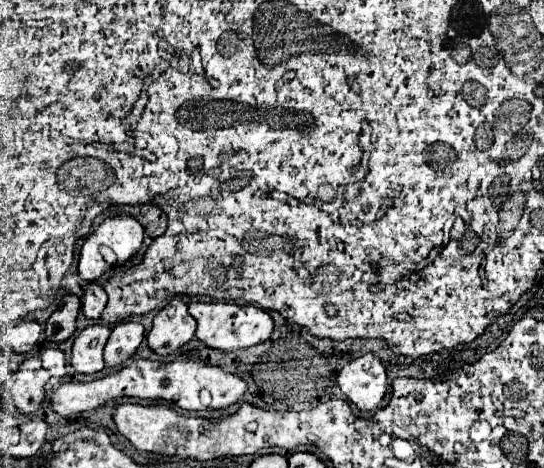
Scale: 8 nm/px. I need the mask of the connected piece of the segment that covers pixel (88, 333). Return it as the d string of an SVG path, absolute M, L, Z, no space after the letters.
M88 326L72 346L72 368L78 374L98 374L104 370L102 350L110 336L108 326Z

